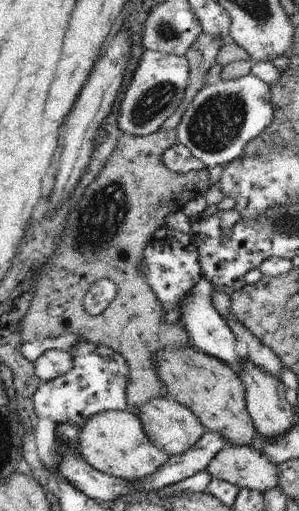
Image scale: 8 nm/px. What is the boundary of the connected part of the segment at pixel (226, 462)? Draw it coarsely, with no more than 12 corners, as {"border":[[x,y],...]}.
{"border":[[226,445],[207,473],[265,494],[280,473],[257,448]]}

